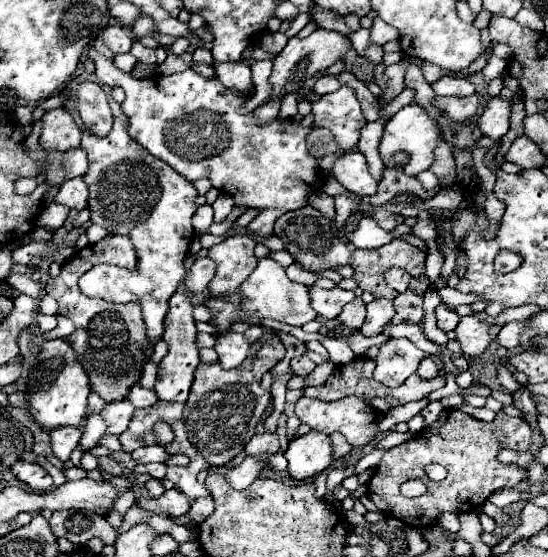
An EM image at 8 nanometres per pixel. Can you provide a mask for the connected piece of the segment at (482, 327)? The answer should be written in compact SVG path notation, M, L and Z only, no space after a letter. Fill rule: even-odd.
M474 314L464 316L460 324L456 326L456 340L460 342L460 348L468 356L480 356L488 344L490 344L490 326L482 320L476 320Z

